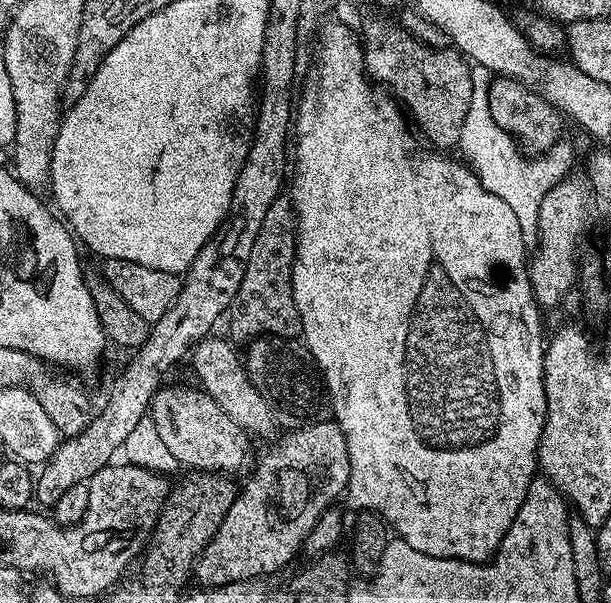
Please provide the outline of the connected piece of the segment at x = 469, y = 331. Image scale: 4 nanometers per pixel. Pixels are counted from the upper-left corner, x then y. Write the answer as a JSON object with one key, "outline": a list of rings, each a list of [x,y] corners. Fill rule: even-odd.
{"outline":[[[327,23],[323,27],[323,36],[319,39],[319,64],[315,67],[315,79],[307,83],[307,92],[303,100],[297,103],[297,118],[293,123],[293,175],[295,171],[295,188],[289,192],[291,206],[295,208],[295,264],[291,270],[291,292],[293,301],[297,305],[301,339],[308,351],[315,359],[323,377],[325,390],[329,396],[329,407],[333,412],[333,422],[345,433],[345,445],[349,449],[349,469],[351,476],[347,482],[346,498],[356,503],[356,508],[365,511],[374,511],[382,517],[384,523],[398,538],[405,540],[417,553],[425,553],[429,557],[438,559],[460,559],[466,563],[485,563],[494,555],[501,545],[511,521],[517,517],[517,509],[525,501],[525,493],[529,489],[532,479],[537,475],[537,456],[539,442],[543,432],[543,416],[547,413],[547,402],[543,385],[543,353],[545,350],[545,335],[543,339],[543,319],[541,308],[535,301],[535,294],[531,288],[531,273],[529,270],[529,247],[523,241],[521,225],[517,225],[517,213],[505,205],[501,197],[489,193],[479,183],[479,178],[471,172],[466,162],[458,158],[447,159],[446,154],[426,146],[419,147],[420,140],[411,136],[412,128],[401,110],[400,104],[386,90],[371,87],[372,80],[367,74],[365,66],[365,52],[360,40],[343,23]]]}

